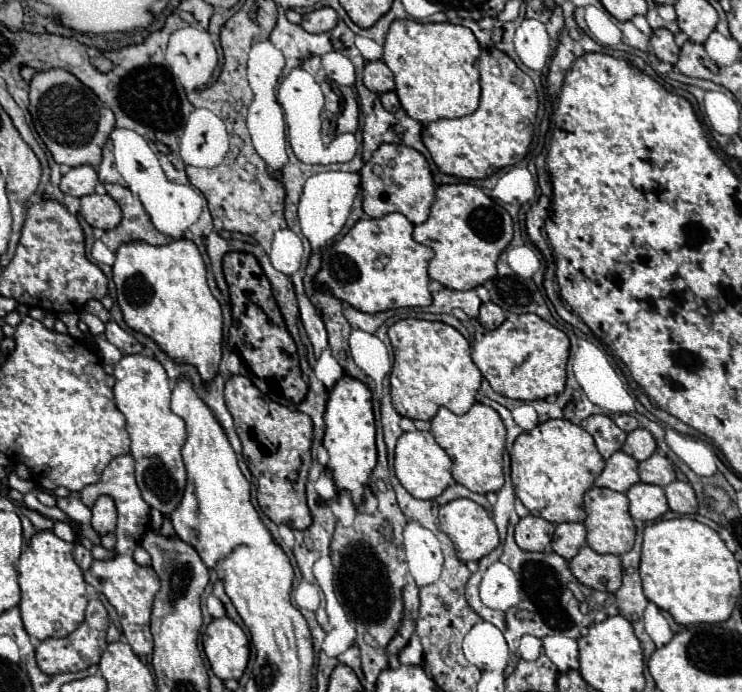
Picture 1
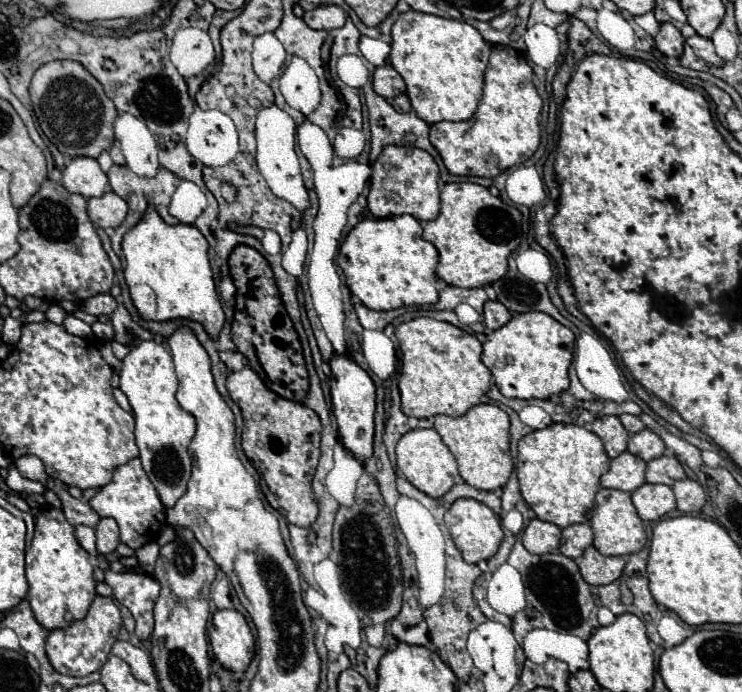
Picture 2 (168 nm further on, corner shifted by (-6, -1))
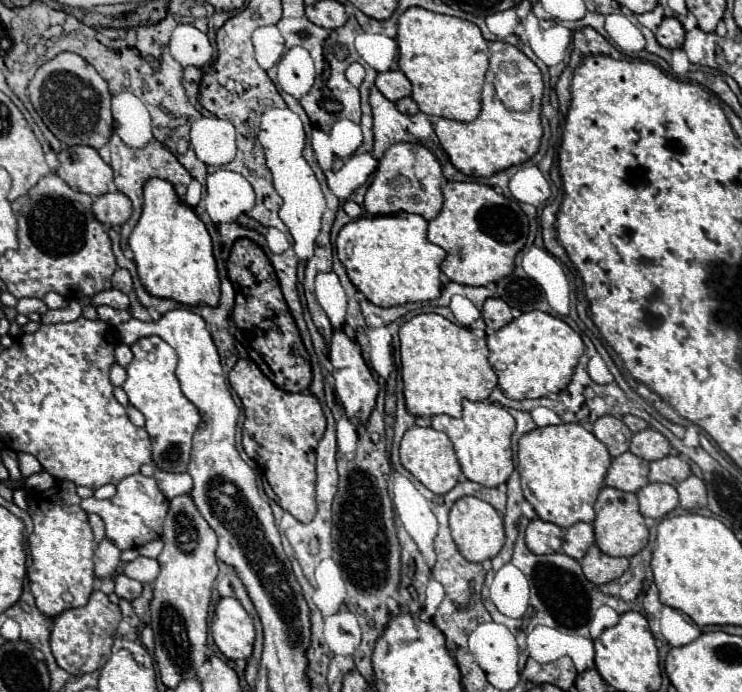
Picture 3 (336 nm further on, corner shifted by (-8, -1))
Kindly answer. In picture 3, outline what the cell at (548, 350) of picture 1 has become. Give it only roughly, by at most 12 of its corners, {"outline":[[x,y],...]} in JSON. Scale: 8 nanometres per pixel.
{"outline":[[559,317],[487,335],[509,399],[561,393],[585,349]]}

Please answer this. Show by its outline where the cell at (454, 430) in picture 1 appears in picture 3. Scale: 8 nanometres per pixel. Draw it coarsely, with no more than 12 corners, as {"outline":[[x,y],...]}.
{"outline":[[489,401],[433,417],[469,481],[497,487],[513,473],[515,419]]}

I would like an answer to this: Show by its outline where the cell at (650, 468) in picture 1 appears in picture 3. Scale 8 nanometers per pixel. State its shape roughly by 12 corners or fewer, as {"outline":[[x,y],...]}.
{"outline":[[681,457],[651,463],[649,481],[679,485],[691,475]]}

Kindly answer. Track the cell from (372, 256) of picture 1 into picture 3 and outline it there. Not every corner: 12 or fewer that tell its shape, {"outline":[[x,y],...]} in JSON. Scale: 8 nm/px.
{"outline":[[421,215],[361,217],[337,237],[375,305],[441,295],[447,253]]}

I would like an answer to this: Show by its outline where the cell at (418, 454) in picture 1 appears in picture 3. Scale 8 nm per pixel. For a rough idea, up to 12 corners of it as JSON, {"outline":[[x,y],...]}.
{"outline":[[431,427],[405,431],[403,467],[445,495],[462,476],[453,443]]}

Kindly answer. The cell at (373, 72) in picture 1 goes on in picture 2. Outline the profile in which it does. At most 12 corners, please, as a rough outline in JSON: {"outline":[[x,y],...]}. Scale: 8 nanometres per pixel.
{"outline":[[387,63],[373,71],[373,89],[393,99],[405,93],[403,77]]}

